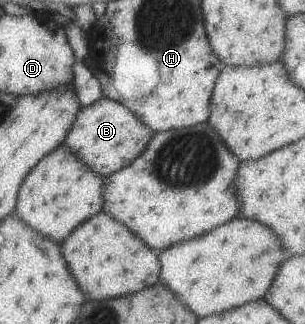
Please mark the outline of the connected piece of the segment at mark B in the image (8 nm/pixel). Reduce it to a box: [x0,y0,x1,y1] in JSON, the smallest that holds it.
[63,95,154,178]

